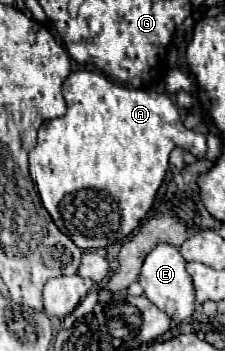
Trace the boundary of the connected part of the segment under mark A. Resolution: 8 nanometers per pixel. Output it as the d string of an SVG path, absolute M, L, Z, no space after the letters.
M90 70L72 72L62 84L62 94L68 112L44 122L40 128L38 144L30 150L30 176L44 208L62 234L72 238L72 242L82 250L106 248L124 240L152 208L168 170L168 154L172 148L180 146L197 158L206 158L206 136L184 128L178 108L168 94L118 86L106 76Z

